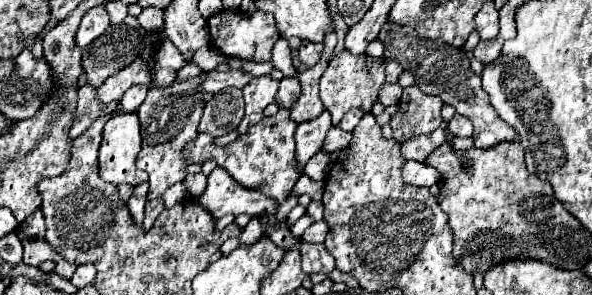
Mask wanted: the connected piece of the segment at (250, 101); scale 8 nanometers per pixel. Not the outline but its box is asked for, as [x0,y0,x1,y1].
[239,76,279,136]

